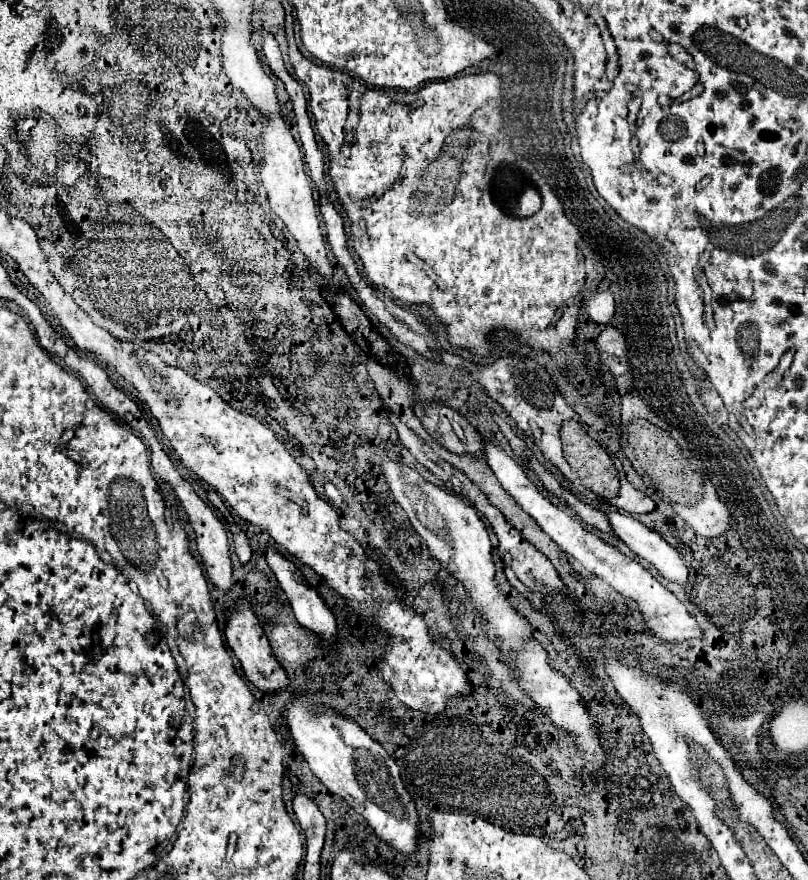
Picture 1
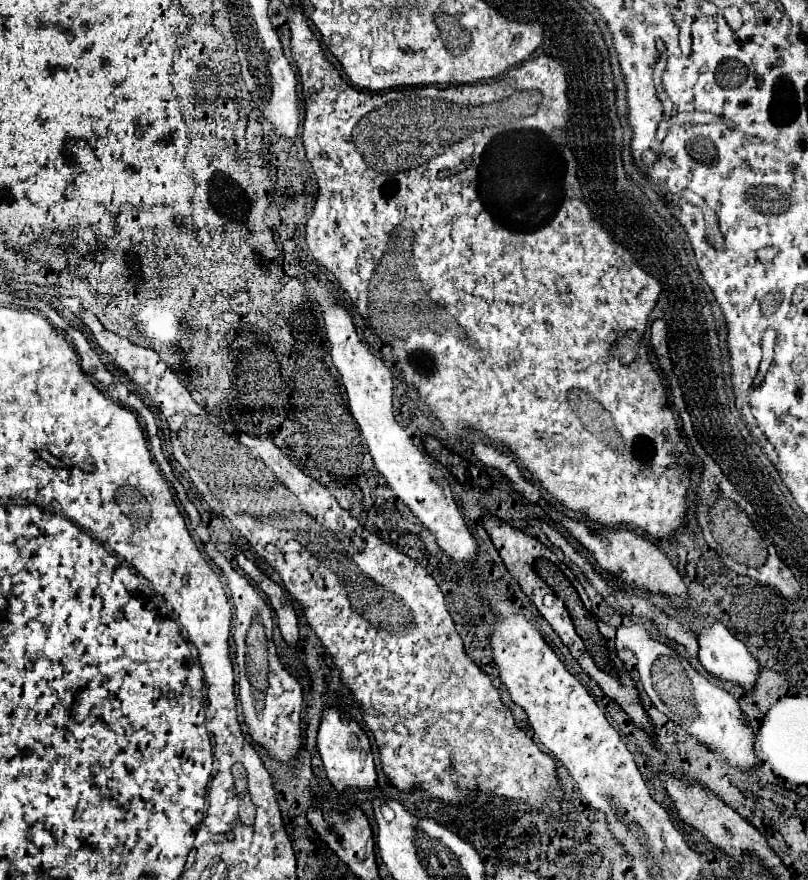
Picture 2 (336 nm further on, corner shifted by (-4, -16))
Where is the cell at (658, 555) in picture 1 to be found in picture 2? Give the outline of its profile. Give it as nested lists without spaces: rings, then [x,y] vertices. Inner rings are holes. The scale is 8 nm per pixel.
[[[717,618],[707,622],[701,630],[697,630],[697,642],[699,642],[697,658],[711,676],[717,676],[723,680],[733,680],[733,682],[741,684],[743,688],[753,686],[753,680],[757,678],[757,672],[759,672],[759,662],[747,652],[745,644],[741,640],[737,640]]]

